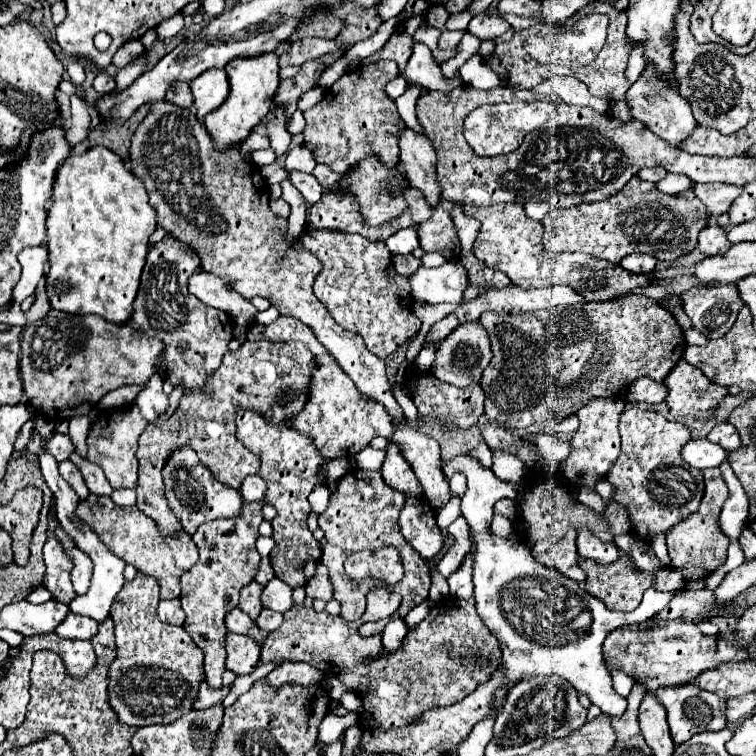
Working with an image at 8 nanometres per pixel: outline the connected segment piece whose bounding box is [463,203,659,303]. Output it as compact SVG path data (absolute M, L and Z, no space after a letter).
M495 203L491 207L465 205L465 215L475 217L481 223L481 231L473 243L473 255L491 269L503 271L513 285L521 289L535 289L547 285L567 285L581 291L585 301L611 301L631 295L639 287L659 283L653 275L635 275L619 265L605 263L605 259L589 257L587 253L545 253L537 249L535 229L537 221L529 219L519 203Z

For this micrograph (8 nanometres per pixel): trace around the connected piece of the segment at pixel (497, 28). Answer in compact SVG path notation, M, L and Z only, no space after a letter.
M475 15L467 27L467 31L471 31L473 35L481 37L481 39L497 39L503 33L507 33L509 23L501 17L489 17L489 15Z

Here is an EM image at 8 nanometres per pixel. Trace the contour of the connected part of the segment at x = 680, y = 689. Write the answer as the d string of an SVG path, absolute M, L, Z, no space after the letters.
M677 685L677 687L661 687L655 691L657 699L667 709L667 723L671 729L671 737L675 743L689 741L695 733L701 731L721 731L727 725L725 719L725 699L711 695L709 691L703 691L695 685Z

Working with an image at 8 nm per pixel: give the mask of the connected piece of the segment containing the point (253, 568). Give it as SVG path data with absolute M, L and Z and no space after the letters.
M263 501L243 503L237 519L217 519L203 523L193 541L199 549L199 561L181 575L181 607L187 615L183 627L191 635L197 647L205 653L205 681L211 687L221 687L221 675L225 671L225 613L237 607L239 591L249 585L257 571L261 555L255 549L259 537L259 525L263 523Z

